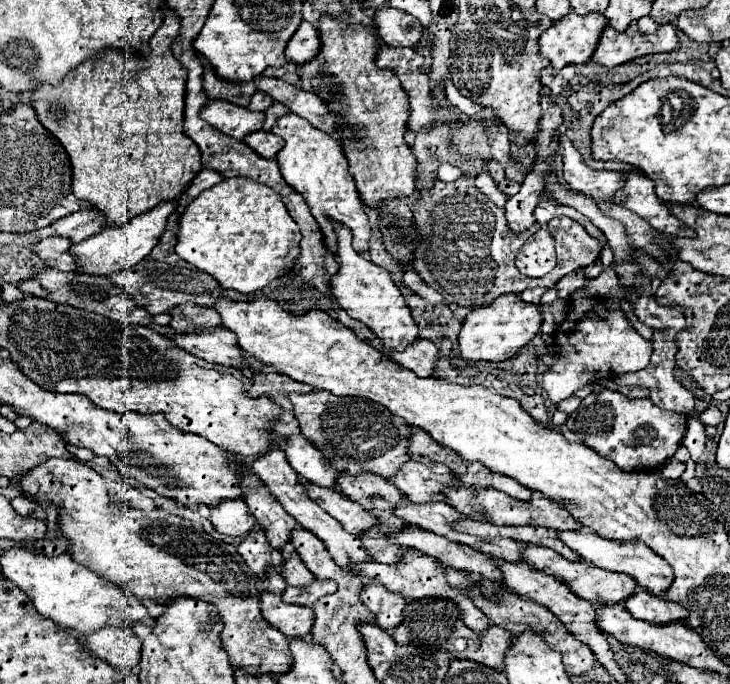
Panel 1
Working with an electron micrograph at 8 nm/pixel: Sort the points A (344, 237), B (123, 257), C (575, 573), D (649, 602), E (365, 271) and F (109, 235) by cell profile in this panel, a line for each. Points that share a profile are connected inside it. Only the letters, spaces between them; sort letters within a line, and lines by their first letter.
A E
B F
C
D

